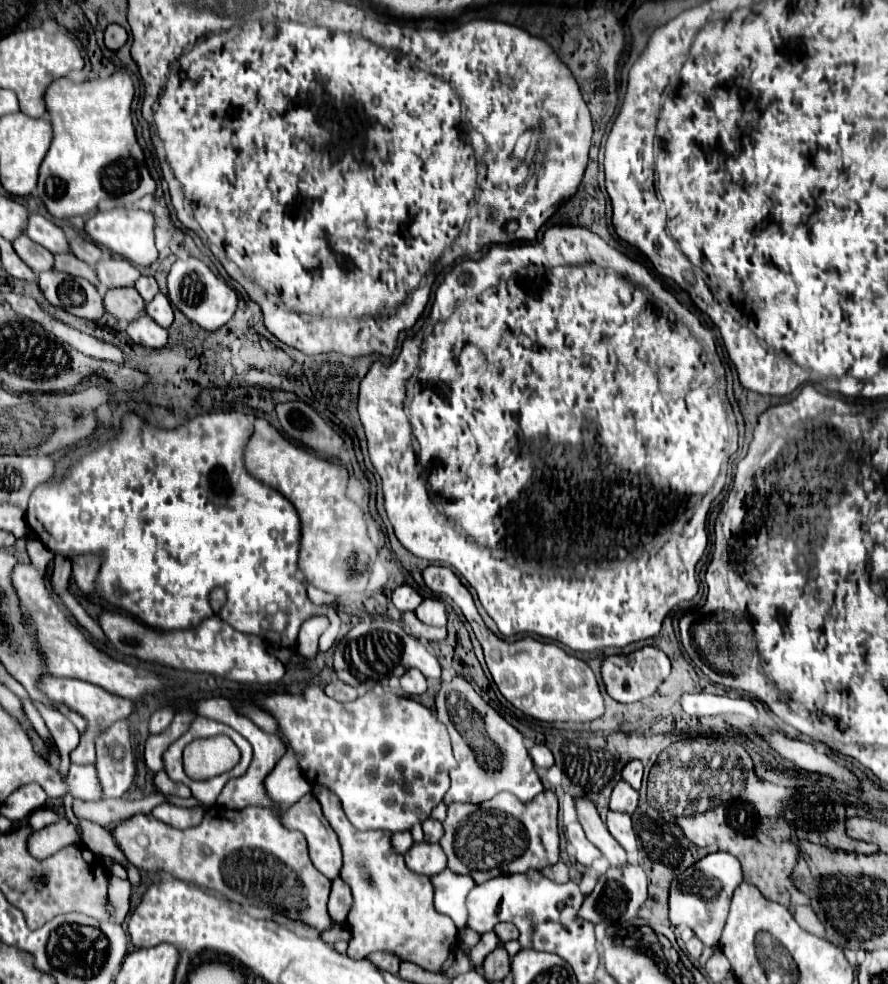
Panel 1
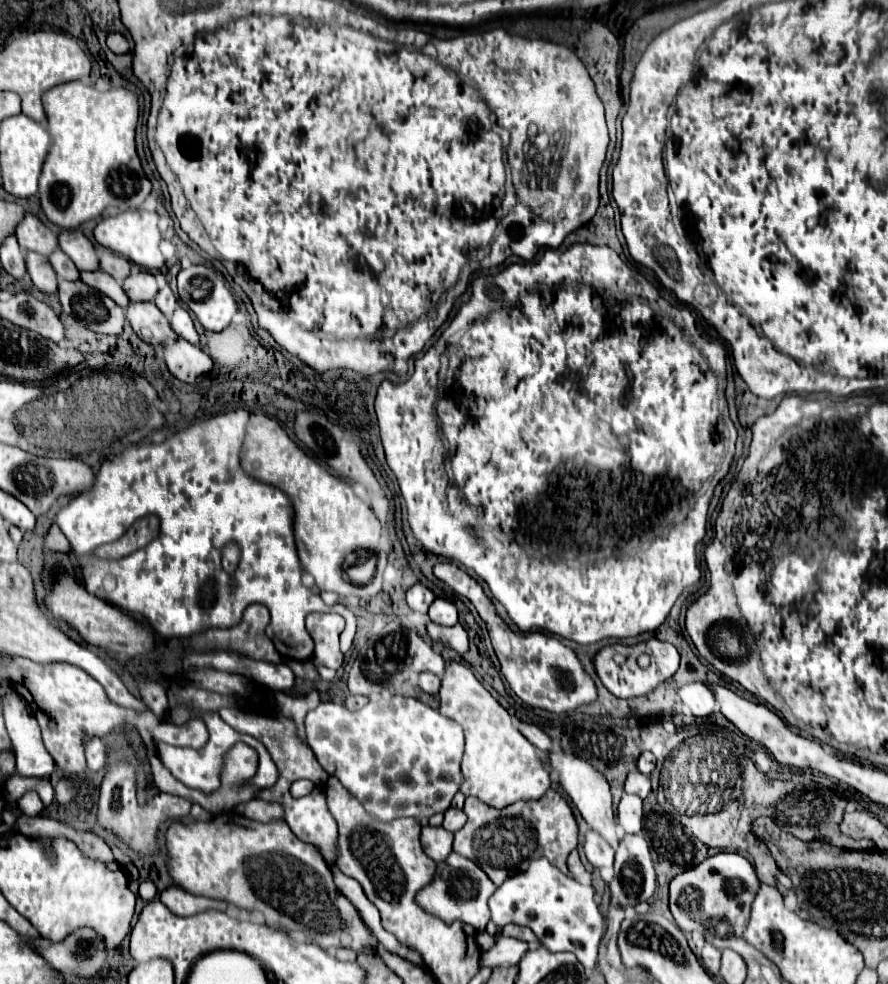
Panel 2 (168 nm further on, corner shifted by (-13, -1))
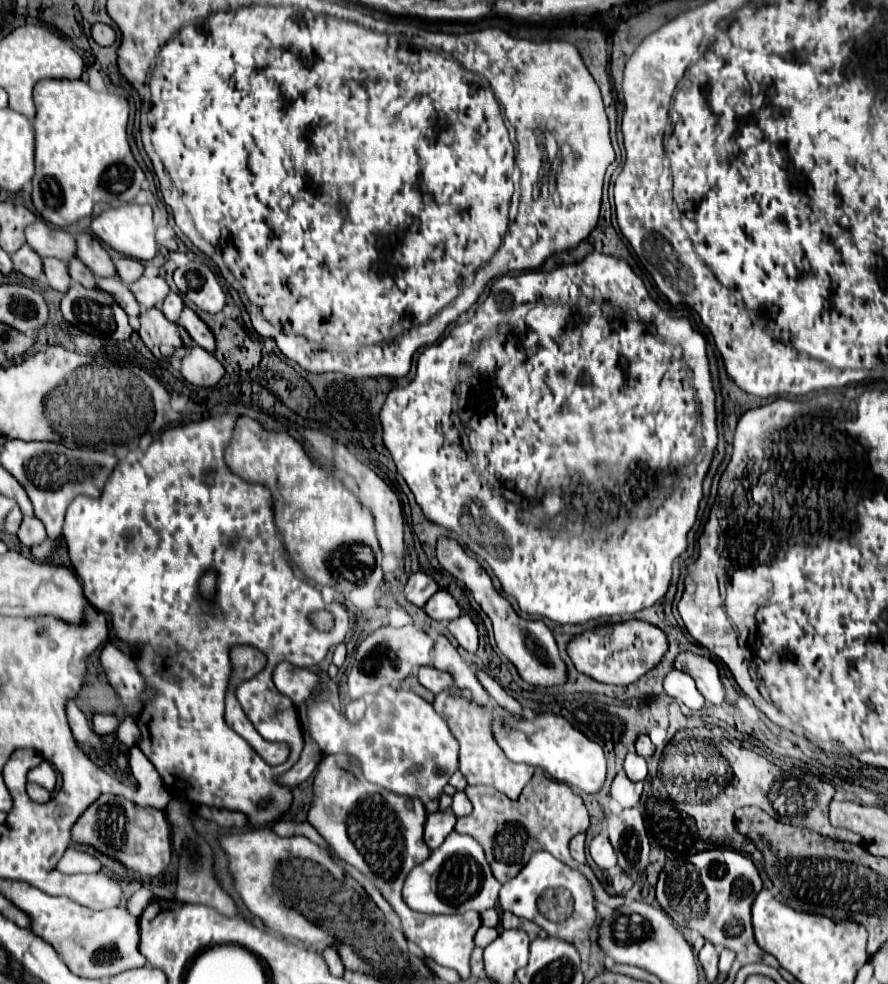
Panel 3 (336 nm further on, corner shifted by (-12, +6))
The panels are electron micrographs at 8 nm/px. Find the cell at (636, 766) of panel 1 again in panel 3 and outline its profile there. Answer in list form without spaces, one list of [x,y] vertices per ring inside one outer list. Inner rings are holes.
[[[641,734],[641,736],[637,738],[635,746],[637,746],[637,754],[641,754],[643,758],[653,756],[653,752],[655,752],[655,746],[653,746],[653,742],[649,740],[649,736],[647,736],[647,734]]]

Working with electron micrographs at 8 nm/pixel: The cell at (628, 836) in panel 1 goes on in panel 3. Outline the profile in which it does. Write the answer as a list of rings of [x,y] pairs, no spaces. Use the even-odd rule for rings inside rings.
[[[621,770],[611,784],[611,796],[623,806],[623,808],[633,808],[639,804],[643,790],[643,782],[633,782],[627,778],[627,774]]]

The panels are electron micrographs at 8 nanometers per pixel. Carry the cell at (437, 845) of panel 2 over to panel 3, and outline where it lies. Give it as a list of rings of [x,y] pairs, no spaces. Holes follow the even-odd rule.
[[[451,810],[445,812],[433,812],[427,816],[425,822],[425,842],[431,850],[439,848],[443,844],[443,840],[447,838],[447,834],[453,830],[457,818]]]

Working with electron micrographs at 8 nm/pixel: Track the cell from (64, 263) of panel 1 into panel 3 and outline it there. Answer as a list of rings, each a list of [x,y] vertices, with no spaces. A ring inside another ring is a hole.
[[[97,278],[97,286],[105,292],[109,292],[115,298],[115,302],[119,302],[119,306],[125,310],[127,316],[139,316],[141,310],[139,310],[139,304],[137,304],[133,292],[119,278]]]

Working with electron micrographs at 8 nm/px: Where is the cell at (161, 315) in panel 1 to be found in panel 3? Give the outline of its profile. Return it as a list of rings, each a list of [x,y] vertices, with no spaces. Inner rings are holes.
[[[185,308],[185,310],[183,310],[179,324],[189,332],[189,336],[195,340],[195,344],[199,344],[201,348],[205,348],[205,350],[211,352],[211,354],[217,350],[213,330],[211,330],[191,308]]]

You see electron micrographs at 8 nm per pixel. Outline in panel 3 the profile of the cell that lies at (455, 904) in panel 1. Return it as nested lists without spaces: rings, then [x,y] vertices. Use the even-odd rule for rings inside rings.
[[[453,830],[425,862],[409,872],[403,890],[405,904],[409,904],[411,910],[425,914],[463,914],[467,910],[483,912],[493,908],[497,904],[501,884],[495,880],[481,844],[473,836]]]

